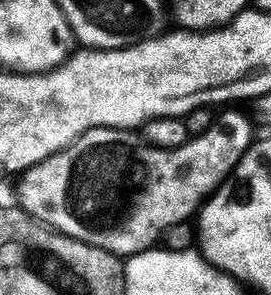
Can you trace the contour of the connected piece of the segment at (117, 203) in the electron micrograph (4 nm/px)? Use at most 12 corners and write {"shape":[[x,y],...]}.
{"shape":[[238,108],[171,150],[101,126],[17,205],[119,256],[197,215],[255,137]]}

